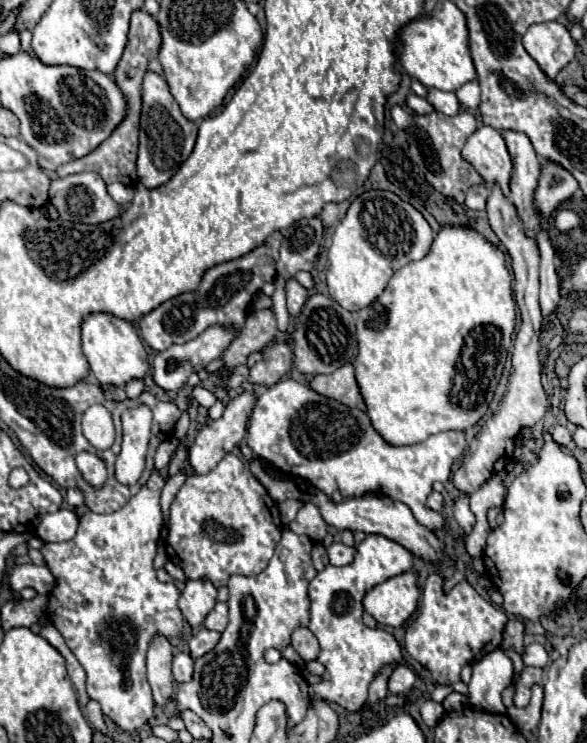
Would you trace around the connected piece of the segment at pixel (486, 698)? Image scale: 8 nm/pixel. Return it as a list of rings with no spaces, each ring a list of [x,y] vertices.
[[[503,649],[491,651],[485,659],[473,665],[473,677],[469,683],[469,703],[479,711],[505,713],[501,703],[501,691],[511,683],[513,663]]]

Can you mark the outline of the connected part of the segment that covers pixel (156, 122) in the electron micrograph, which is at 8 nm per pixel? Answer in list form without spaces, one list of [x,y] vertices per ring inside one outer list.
[[[149,71],[143,81],[143,113],[141,113],[141,133],[139,133],[139,157],[137,157],[139,181],[151,189],[167,183],[175,175],[175,171],[181,167],[181,163],[191,155],[195,139],[197,139],[197,125],[181,113],[177,101],[169,93],[169,85],[165,83],[165,79]]]

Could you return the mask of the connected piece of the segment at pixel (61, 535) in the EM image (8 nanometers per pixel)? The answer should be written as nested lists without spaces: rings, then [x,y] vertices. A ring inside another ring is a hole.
[[[69,509],[45,515],[37,527],[37,537],[43,541],[69,541],[77,531],[79,517]]]

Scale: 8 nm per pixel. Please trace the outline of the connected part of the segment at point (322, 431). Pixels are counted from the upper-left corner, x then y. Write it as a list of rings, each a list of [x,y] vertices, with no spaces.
[[[293,379],[279,381],[277,385],[265,389],[253,407],[249,427],[247,427],[247,445],[255,451],[255,457],[269,463],[273,469],[301,477],[307,483],[313,483],[319,491],[325,491],[331,495],[333,487],[341,491],[343,497],[361,497],[365,493],[379,493],[387,495],[395,501],[405,503],[415,519],[425,525],[427,529],[433,529],[435,533],[445,533],[449,525],[445,525],[445,517],[427,509],[425,499],[431,493],[431,483],[435,481],[447,481],[451,475],[453,463],[463,455],[465,451],[465,433],[463,431],[441,431],[437,435],[431,435],[427,441],[407,447],[393,447],[387,445],[381,435],[375,433],[367,413],[361,409],[345,407],[343,403],[337,403],[333,399],[327,399],[315,391],[311,391],[307,385],[301,385]]]

